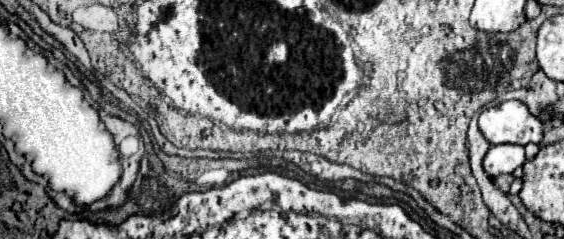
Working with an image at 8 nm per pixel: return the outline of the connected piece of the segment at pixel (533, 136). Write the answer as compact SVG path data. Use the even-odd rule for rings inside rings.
M508 100L484 110L478 118L478 128L490 144L542 144L544 128L526 104Z

